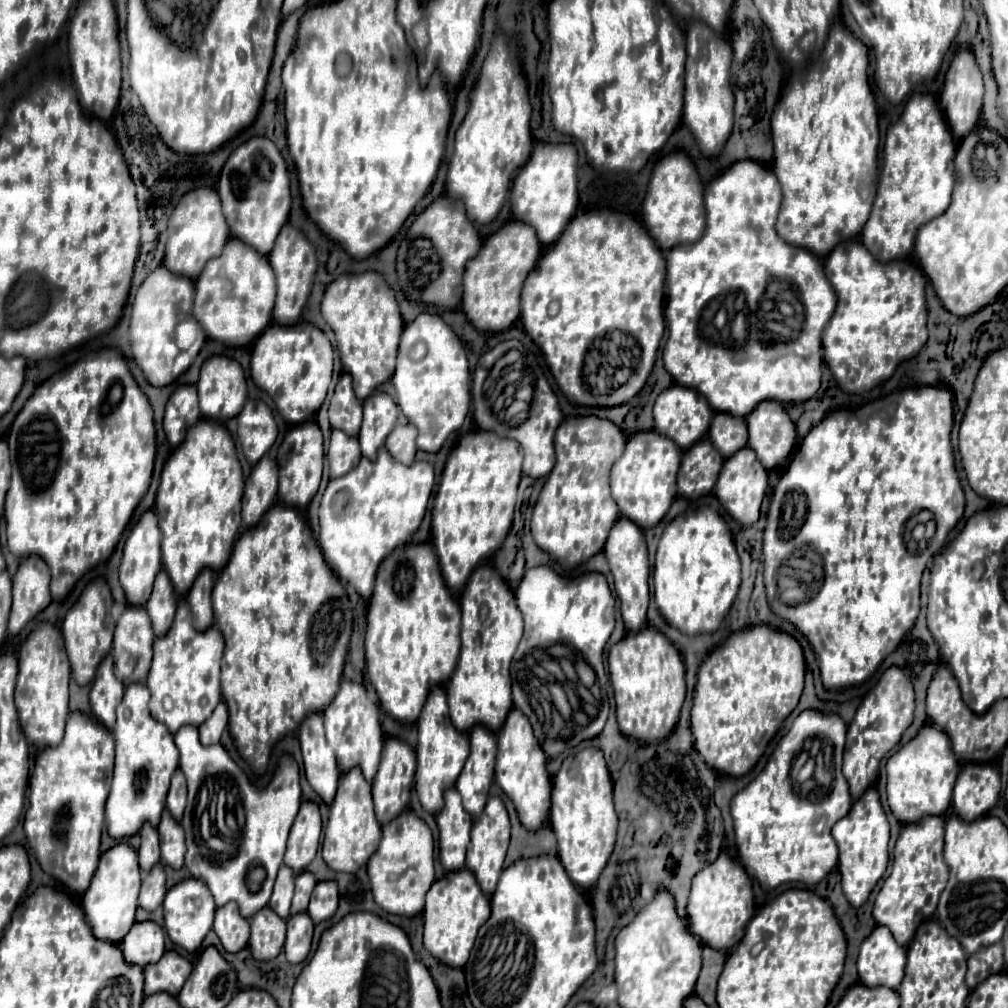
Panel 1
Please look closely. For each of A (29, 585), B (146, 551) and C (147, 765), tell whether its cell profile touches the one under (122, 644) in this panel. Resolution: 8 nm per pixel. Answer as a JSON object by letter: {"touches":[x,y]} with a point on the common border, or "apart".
{"A":"apart","B":{"touches":[135,606]},"C":{"touches":[134,683]}}

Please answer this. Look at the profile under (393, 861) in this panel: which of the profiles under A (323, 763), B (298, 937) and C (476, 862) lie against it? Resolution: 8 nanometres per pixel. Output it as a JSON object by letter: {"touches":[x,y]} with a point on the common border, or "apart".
{"A":"apart","B":"apart","C":"apart"}

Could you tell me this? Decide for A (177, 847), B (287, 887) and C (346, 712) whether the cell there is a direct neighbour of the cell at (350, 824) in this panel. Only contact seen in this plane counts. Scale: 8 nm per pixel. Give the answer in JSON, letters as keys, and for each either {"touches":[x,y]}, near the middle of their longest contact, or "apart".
{"A":"apart","B":"apart","C":{"touches":[361,773]}}

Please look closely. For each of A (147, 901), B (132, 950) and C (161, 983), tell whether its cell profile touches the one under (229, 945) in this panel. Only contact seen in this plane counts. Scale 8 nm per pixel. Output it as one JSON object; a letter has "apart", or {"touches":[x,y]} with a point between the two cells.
{"A":"apart","B":"apart","C":"apart"}

